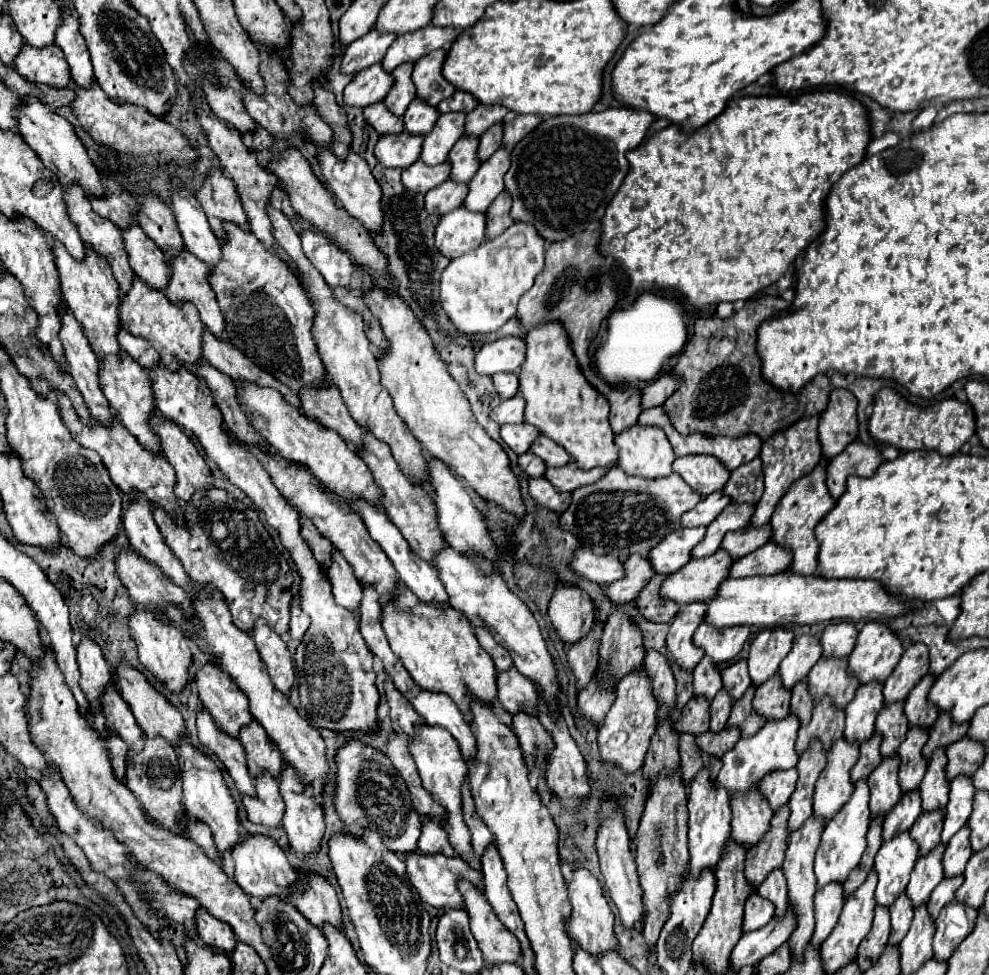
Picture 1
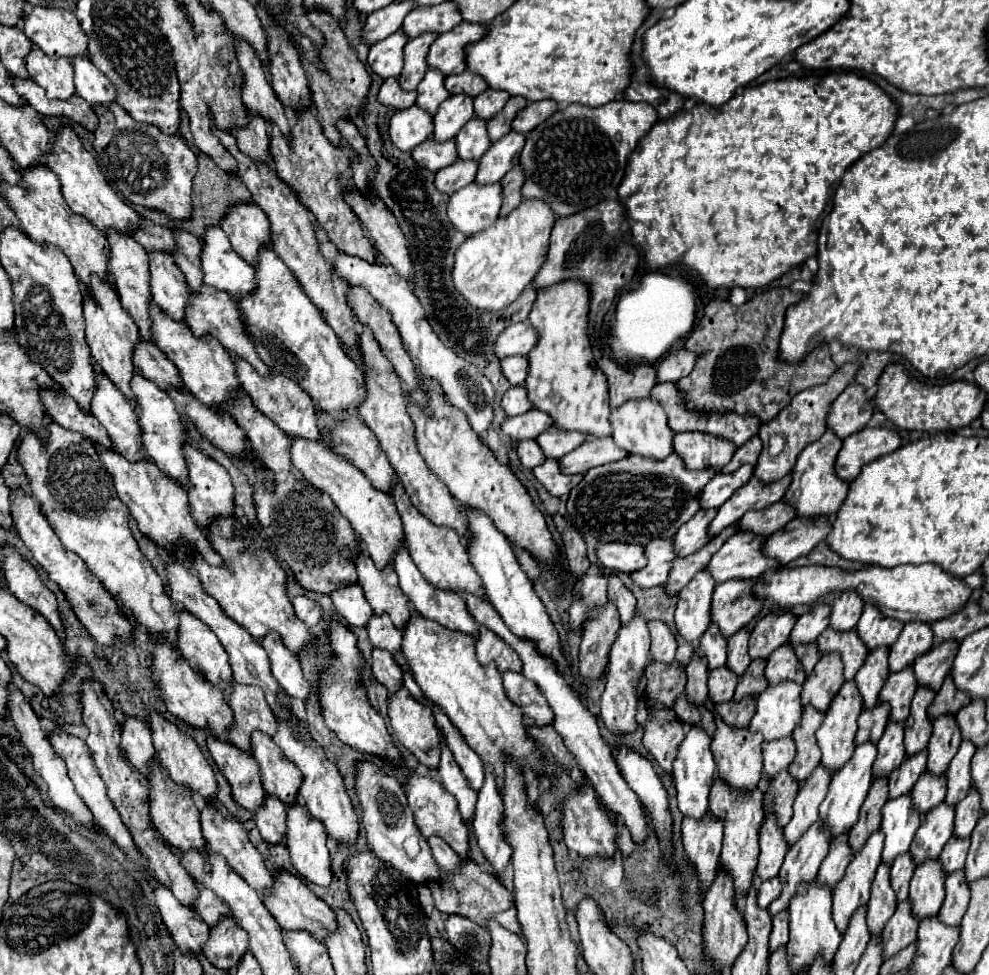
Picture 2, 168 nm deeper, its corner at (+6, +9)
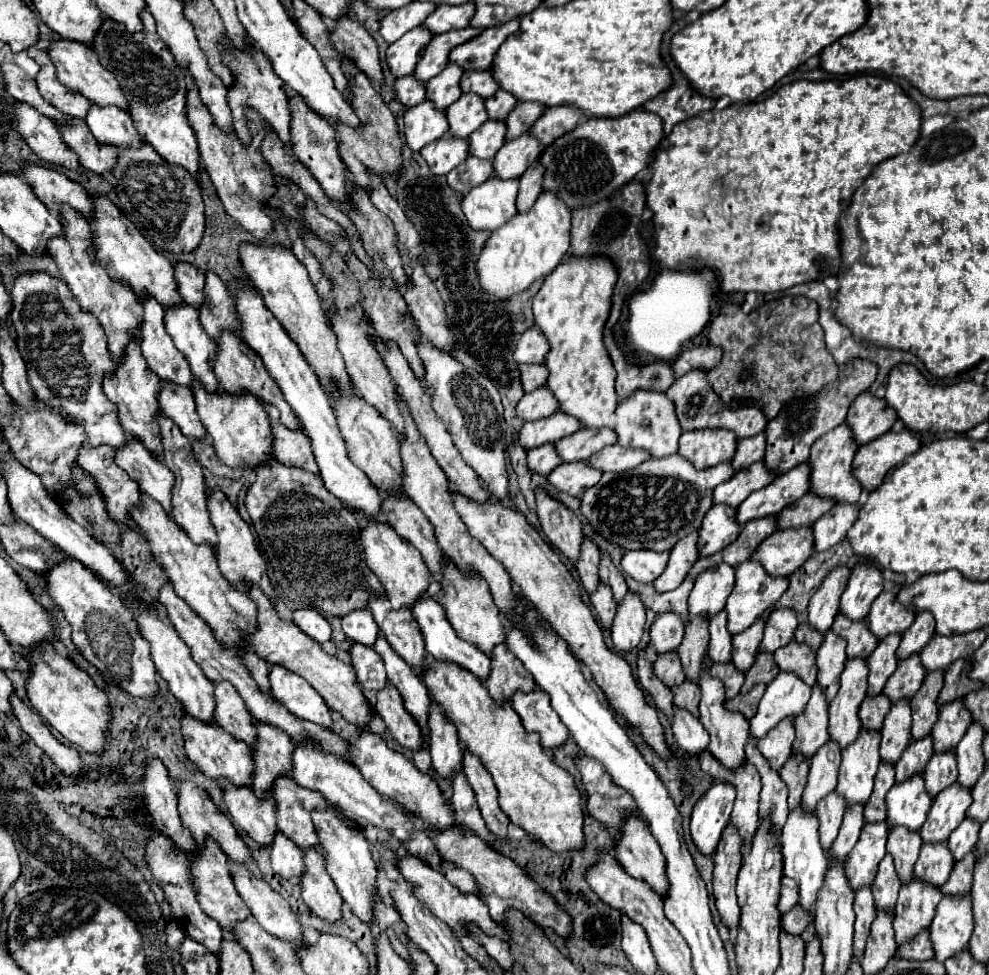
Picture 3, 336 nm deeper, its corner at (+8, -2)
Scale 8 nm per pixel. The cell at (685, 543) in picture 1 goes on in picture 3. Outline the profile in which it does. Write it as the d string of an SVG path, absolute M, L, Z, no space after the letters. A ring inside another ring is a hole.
M712 505L706 513L702 527L698 531L698 555L708 557L720 553L726 545L730 545L742 527L734 519L734 509L726 505Z

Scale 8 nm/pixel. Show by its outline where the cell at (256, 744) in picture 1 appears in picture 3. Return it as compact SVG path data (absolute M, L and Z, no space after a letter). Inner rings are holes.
M278 777L272 785L274 801L276 801L276 819L278 829L292 839L298 847L306 849L318 843L310 811L312 809L324 809L326 799L312 789L300 787L290 777Z

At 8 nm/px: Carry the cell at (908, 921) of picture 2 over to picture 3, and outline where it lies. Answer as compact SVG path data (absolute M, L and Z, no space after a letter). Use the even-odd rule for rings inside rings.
M912 879L912 883L902 885L894 909L894 933L898 945L906 943L908 939L914 939L920 931L930 927L934 909L940 903L940 899L940 889L930 883Z

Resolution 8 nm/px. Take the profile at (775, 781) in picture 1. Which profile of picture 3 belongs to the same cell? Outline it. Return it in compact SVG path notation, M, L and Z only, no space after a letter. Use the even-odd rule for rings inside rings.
M788 719L776 725L764 739L758 741L760 753L766 757L774 771L780 771L784 761L792 755L792 741L794 741L794 727Z

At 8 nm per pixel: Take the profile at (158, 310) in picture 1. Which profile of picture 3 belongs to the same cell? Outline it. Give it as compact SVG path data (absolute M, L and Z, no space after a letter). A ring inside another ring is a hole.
M192 379L190 385L194 399L196 399L196 411L200 415L200 421L204 423L212 445L216 449L216 455L222 463L228 467L256 467L272 453L272 433L270 433L270 421L264 413L260 401L254 395L248 395L248 391L240 391L240 395L228 395L228 391L204 391L204 385L198 383L198 379Z

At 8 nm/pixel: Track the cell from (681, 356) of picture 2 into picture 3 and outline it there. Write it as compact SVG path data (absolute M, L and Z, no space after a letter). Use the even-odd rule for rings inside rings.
M706 343L698 345L694 349L688 349L674 363L674 379L680 379L690 369L710 371L712 367L716 367L716 363L720 363L720 359L722 359L722 349L710 347Z

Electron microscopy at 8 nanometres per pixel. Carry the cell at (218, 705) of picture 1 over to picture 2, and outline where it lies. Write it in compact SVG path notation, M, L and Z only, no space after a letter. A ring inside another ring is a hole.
M232 684L228 704L234 712L236 724L228 732L228 740L240 748L242 752L250 752L250 738L252 732L260 730L268 736L276 734L278 722L270 710L270 706L264 700L264 692L254 686L240 686Z

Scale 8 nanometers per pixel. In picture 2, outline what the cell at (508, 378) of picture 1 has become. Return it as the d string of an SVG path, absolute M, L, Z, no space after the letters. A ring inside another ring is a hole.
M508 356L502 360L502 372L510 380L512 386L524 384L528 374L528 358L526 356Z

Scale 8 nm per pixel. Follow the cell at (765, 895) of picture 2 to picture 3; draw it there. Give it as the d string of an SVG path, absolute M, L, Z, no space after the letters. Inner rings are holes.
M784 877L784 879L782 879L782 885L780 885L778 911L784 915L784 913L788 913L796 903L798 903L798 887L796 887L796 883L792 883L790 877Z

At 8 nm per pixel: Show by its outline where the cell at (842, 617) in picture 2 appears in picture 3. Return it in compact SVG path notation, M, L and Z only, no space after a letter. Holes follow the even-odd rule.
M858 565L840 599L840 613L852 621L862 621L872 601L882 593L882 575L874 565Z

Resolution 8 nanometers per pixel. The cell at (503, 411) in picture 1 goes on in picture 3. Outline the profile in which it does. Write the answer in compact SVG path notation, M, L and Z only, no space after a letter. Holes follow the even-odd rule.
M538 387L532 393L526 393L516 405L516 413L524 421L538 421L550 417L558 409L554 395L546 387Z

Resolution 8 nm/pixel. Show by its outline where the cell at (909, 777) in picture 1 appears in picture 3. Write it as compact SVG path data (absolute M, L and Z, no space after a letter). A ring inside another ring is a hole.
M934 671L926 675L920 691L912 697L910 707L912 707L912 739L924 739L932 733L932 727L938 719L938 693L944 683L944 673Z

